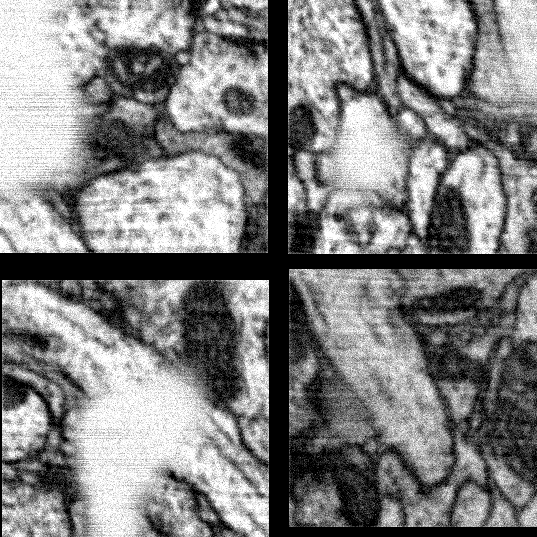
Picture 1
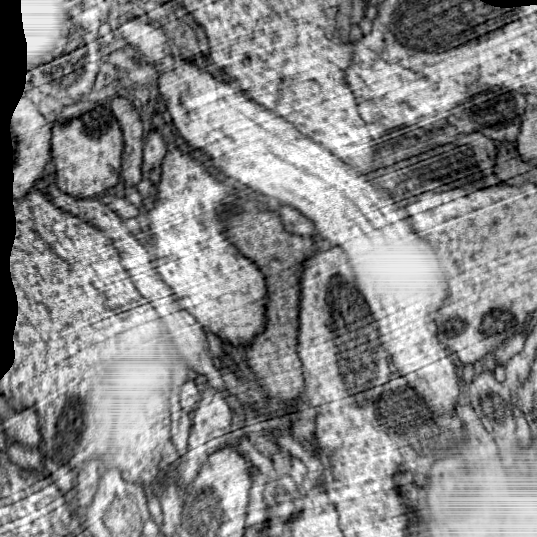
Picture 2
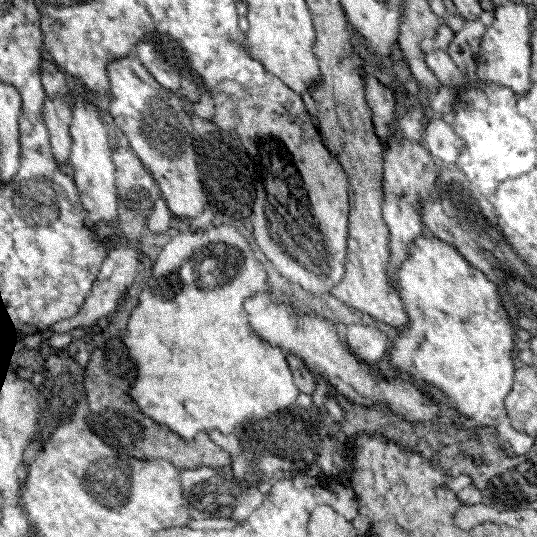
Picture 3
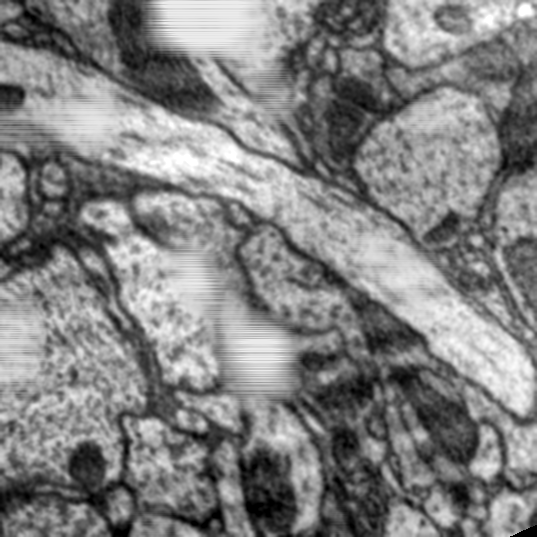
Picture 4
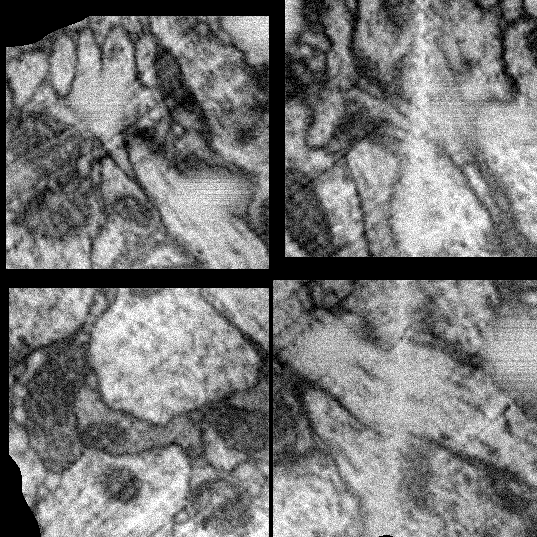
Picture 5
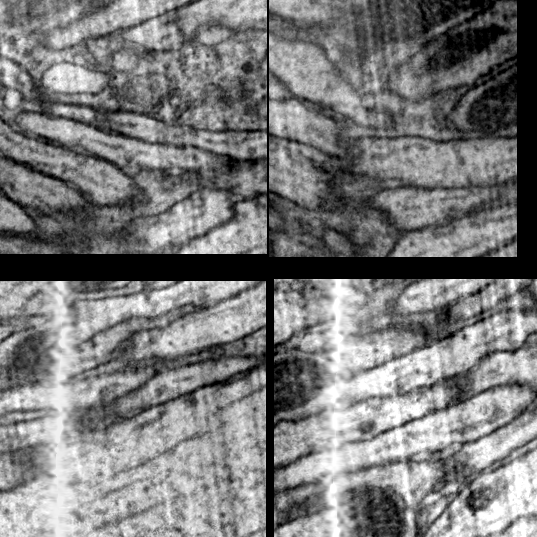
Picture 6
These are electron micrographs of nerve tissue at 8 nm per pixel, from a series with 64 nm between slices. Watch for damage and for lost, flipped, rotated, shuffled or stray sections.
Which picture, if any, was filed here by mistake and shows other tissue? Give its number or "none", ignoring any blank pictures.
6

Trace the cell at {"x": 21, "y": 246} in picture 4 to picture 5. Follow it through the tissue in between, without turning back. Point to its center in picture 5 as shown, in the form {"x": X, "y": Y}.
{"x": 536, "y": 296}

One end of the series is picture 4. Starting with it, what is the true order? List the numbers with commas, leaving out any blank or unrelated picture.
4, 1, 5, 2, 3

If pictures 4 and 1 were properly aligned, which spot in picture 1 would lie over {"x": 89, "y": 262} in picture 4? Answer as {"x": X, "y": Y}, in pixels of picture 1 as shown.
{"x": 73, "y": 498}

